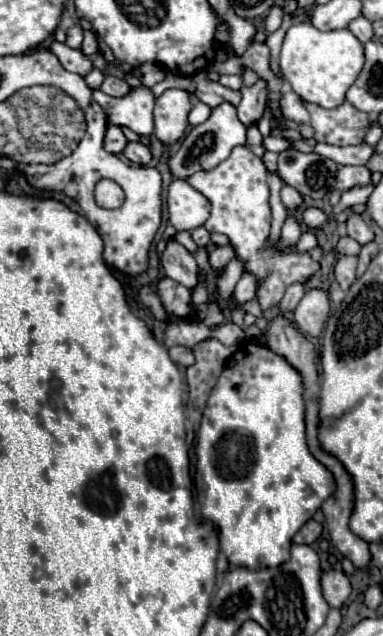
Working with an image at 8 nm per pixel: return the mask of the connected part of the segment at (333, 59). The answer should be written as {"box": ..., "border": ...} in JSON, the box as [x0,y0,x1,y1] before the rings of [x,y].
{"box":[280,22,364,108],"border":[[[300,22],[300,24],[292,24],[290,30],[284,36],[282,50],[280,50],[280,70],[284,70],[284,80],[290,82],[292,90],[306,102],[318,104],[322,108],[340,106],[346,100],[346,90],[354,84],[354,80],[362,72],[362,66],[364,66],[364,46],[346,28],[344,30],[322,32],[322,30],[314,28],[310,22]]]}

